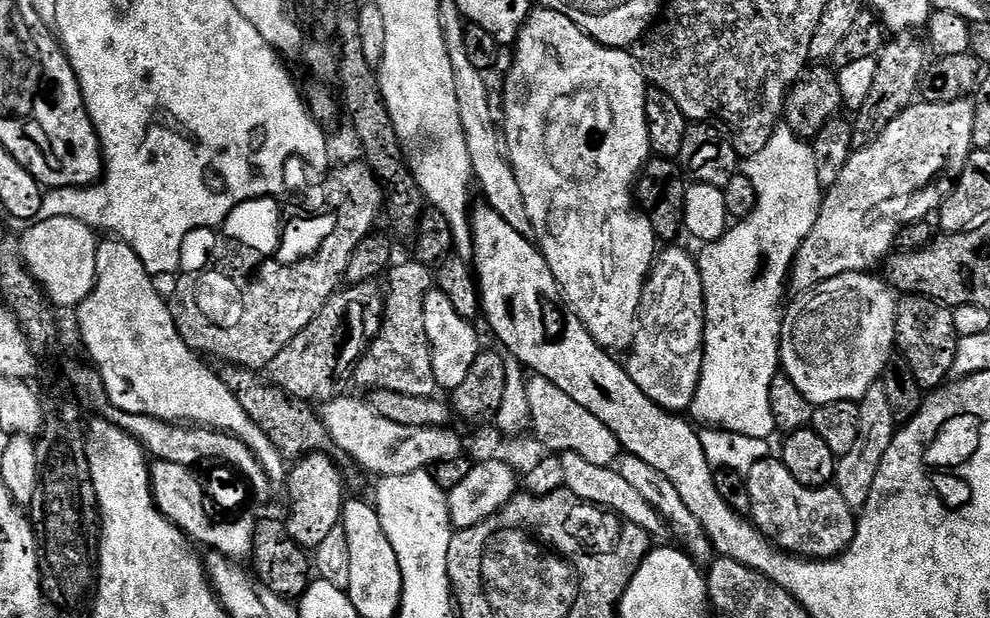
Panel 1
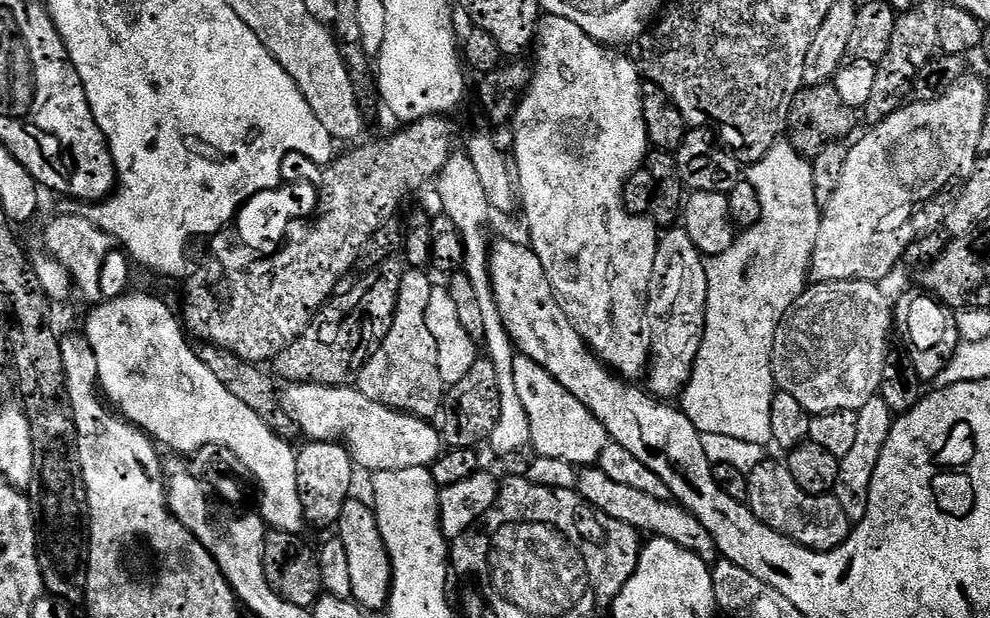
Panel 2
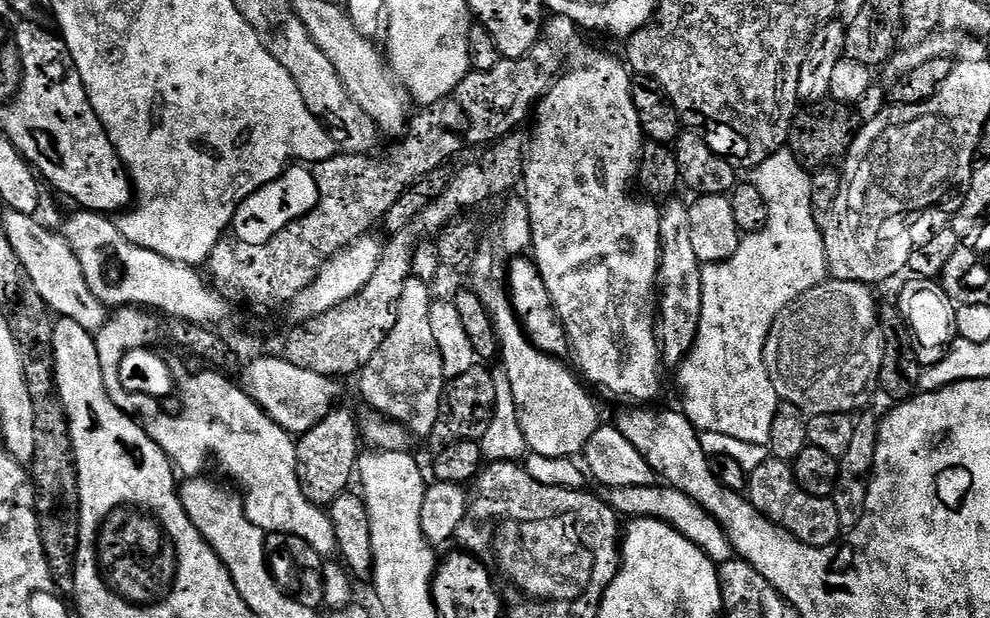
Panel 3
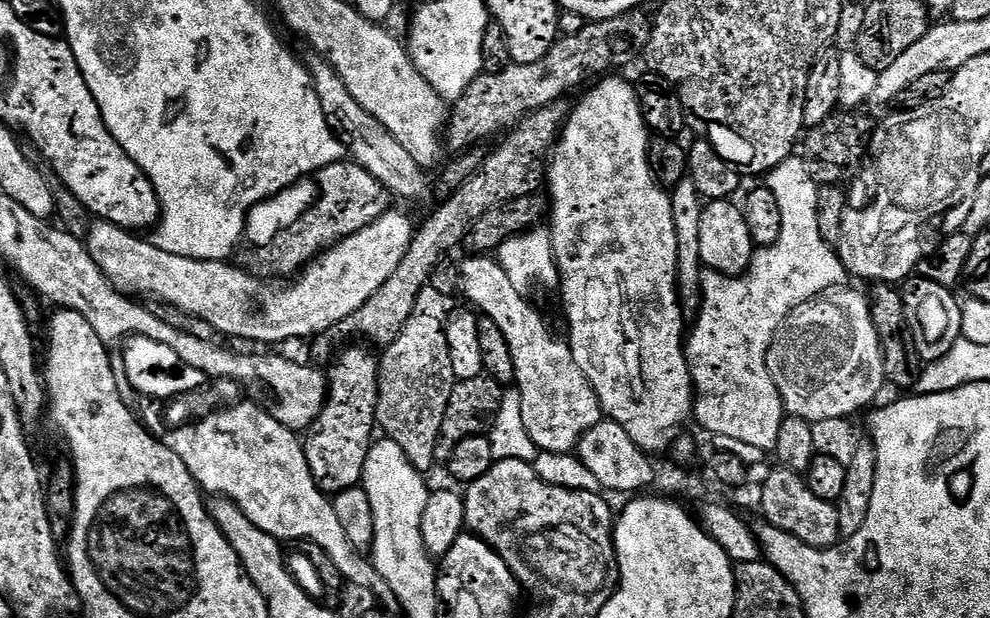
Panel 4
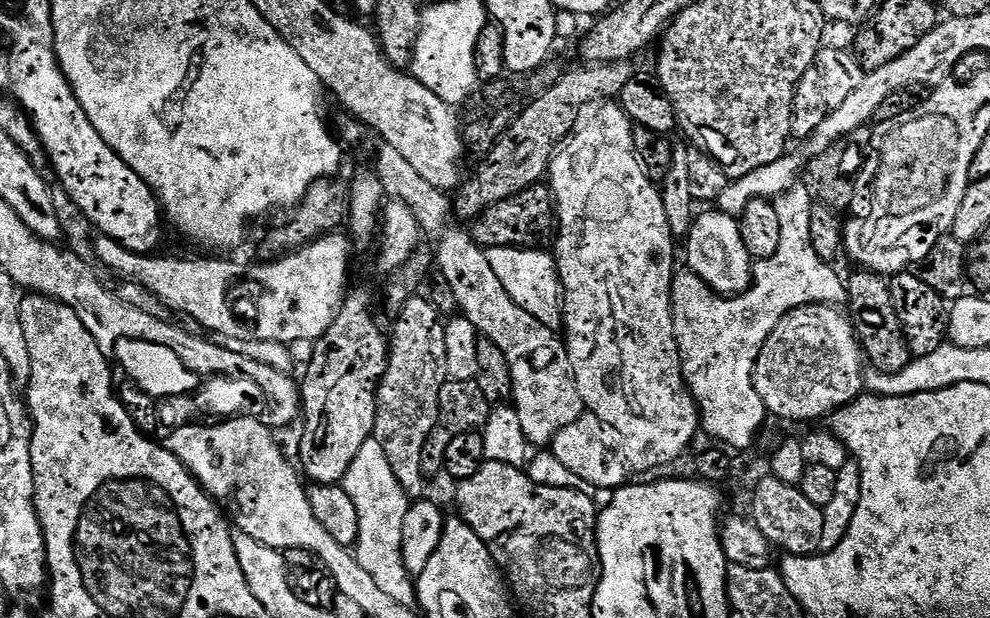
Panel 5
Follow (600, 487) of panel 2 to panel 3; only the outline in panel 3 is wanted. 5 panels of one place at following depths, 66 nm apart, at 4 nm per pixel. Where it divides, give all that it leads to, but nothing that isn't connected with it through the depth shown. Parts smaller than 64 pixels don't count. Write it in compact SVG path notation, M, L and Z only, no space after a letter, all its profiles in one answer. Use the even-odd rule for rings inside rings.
M652 485L650 487L618 487L607 491L607 505L617 515L633 519L660 520L672 528L677 529L686 539L693 541L695 545L712 560L712 563L719 566L733 559L734 551L719 523L703 509L697 502L680 490L669 487Z

